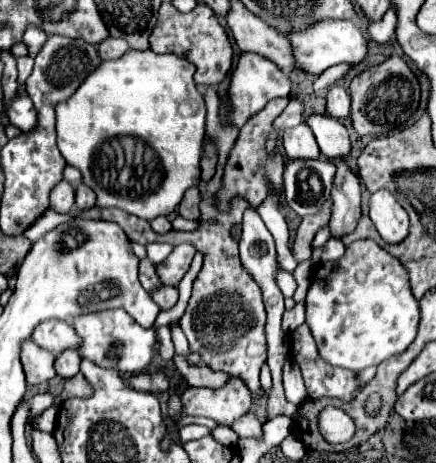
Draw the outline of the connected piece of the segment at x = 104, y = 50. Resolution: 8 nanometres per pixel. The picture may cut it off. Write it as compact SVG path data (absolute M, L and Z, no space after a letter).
M108 37L98 45L98 53L102 57L102 61L106 59L118 59L128 51L128 45L124 39L116 39L116 37Z

